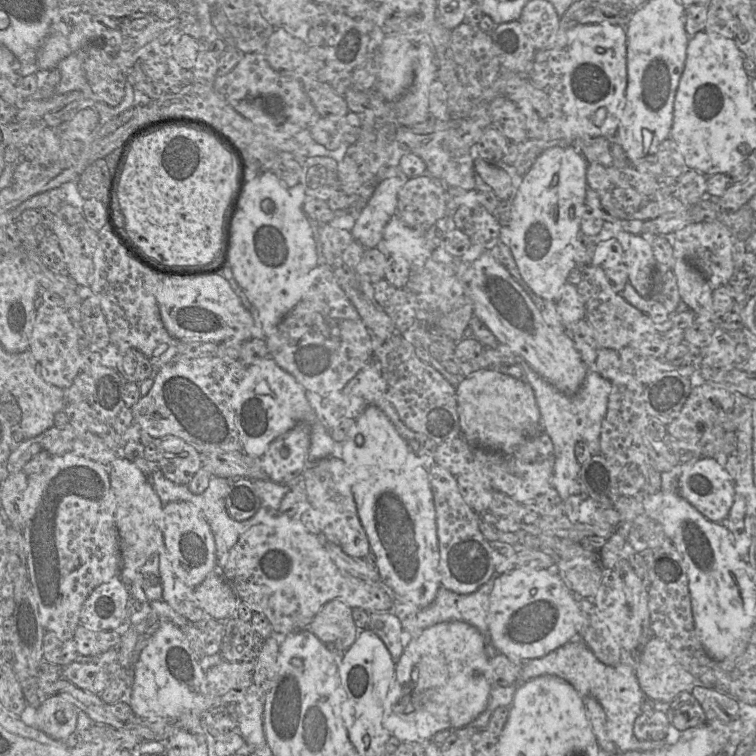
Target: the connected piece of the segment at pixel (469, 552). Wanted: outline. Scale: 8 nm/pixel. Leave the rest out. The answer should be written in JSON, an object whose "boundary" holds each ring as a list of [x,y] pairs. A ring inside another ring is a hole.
{"boundary":[[[437,463],[428,473],[436,514],[441,587],[462,595],[473,593],[495,573],[492,548],[479,529],[476,513],[463,500],[455,476]]]}

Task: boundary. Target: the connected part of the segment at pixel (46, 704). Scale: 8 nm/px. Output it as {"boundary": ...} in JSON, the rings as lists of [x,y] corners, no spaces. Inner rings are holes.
{"boundary":[[[62,695],[43,698],[36,710],[35,728],[58,741],[68,741],[76,732],[78,711]]]}

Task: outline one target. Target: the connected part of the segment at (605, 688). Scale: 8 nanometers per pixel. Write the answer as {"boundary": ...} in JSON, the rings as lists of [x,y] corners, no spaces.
{"boundary":[[[576,639],[540,658],[523,661],[518,679],[514,684],[521,685],[540,675],[563,679],[569,682],[583,698],[593,697],[605,713],[607,735],[619,752],[651,751],[668,745],[666,739],[639,740],[634,735],[634,722],[642,713],[642,704],[646,696],[639,686],[635,668],[632,666],[604,664],[583,641]]]}

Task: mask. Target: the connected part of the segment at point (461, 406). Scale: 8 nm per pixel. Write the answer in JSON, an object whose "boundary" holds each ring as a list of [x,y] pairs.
{"boundary":[[[483,369],[462,377],[456,387],[461,435],[472,446],[511,452],[527,438],[542,432],[540,411],[532,387],[524,379]]]}

